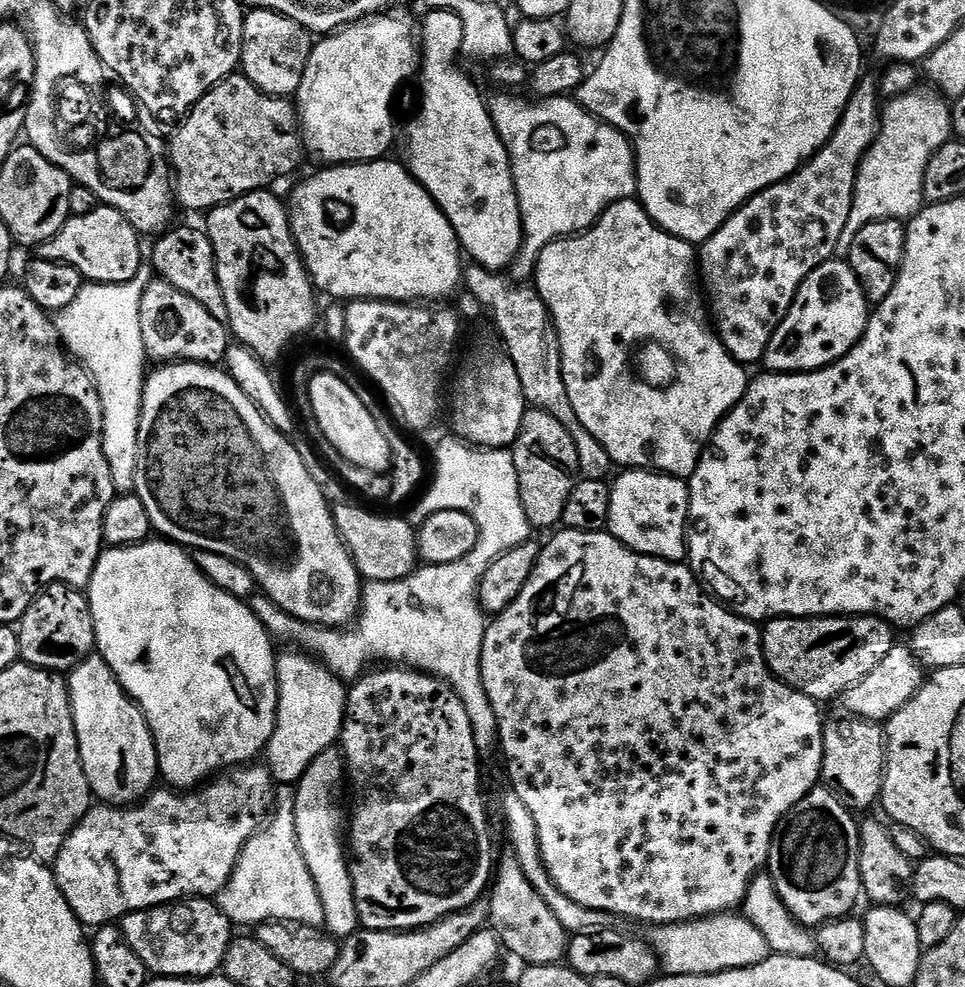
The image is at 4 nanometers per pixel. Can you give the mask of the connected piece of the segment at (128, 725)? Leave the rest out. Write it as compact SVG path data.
M99 654L87 656L67 673L66 683L82 766L86 770L93 797L113 806L131 806L143 800L157 783L155 780L158 780L160 763L156 757L152 731L148 729L140 707L132 702Z

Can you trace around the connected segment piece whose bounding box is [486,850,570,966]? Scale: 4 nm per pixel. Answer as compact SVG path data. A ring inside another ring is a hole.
M510 850L499 853L494 864L494 875L490 881L490 891L486 896L488 906L488 924L491 931L500 938L500 943L508 948L525 965L559 964L567 957L570 933L554 918L554 910L546 906L540 894L530 886L526 874Z

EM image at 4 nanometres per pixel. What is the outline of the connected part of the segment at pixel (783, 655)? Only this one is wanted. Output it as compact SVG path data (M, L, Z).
M822 616L819 618L773 618L763 625L762 639L764 641L764 657L768 663L768 669L785 684L789 684L794 690L806 694L811 700L825 702L843 697L848 688L852 688L890 650L894 647L892 640L893 625L879 620L877 616Z

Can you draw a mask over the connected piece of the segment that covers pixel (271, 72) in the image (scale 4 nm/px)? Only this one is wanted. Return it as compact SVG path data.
M253 8L244 17L239 71L267 96L295 97L302 86L302 74L306 74L306 62L312 53L313 43L313 33L298 22L274 10Z

